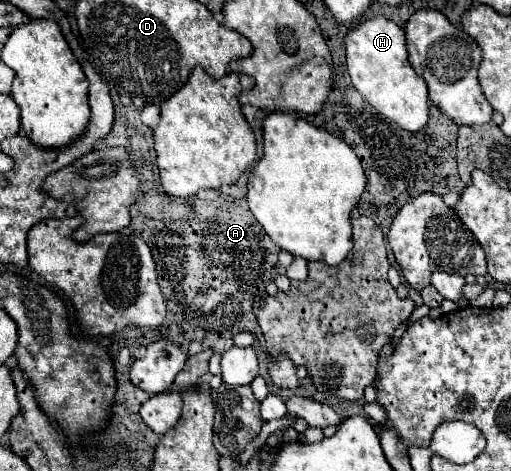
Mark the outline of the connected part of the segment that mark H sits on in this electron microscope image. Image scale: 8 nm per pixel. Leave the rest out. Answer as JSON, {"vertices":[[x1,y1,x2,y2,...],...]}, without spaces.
{"vertices":[[375,16,365,22,359,22,345,36,345,54,353,86,375,110,379,110,379,114,391,118,395,124,409,132,417,132,427,124,427,86,423,78,415,74,407,60,405,32,401,26,397,26,385,16]]}

